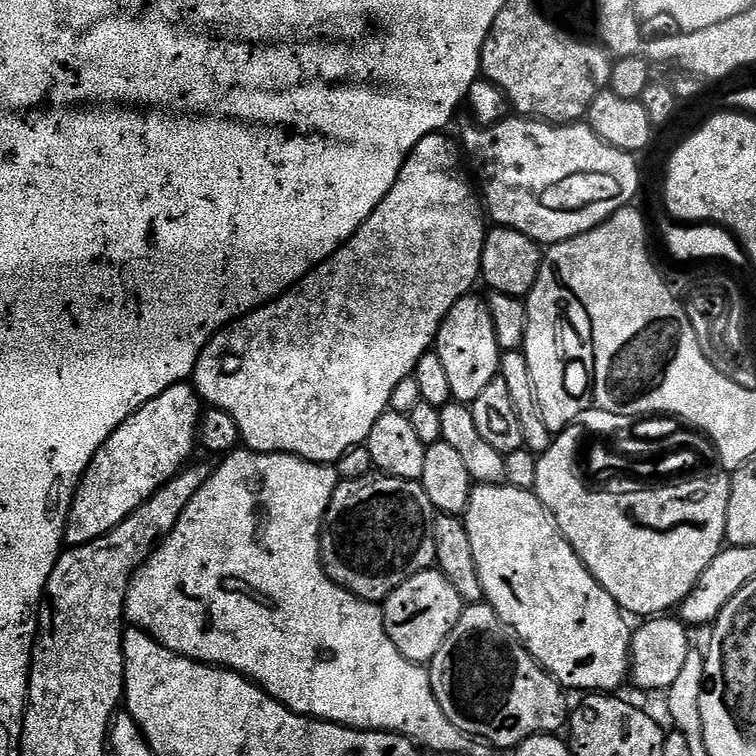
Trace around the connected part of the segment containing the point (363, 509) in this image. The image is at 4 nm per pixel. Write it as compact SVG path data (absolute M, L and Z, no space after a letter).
M387 474L340 480L330 498L330 506L324 512L324 523L320 525L320 563L325 574L358 600L387 600L395 588L402 586L402 582L414 574L429 571L435 565L434 522L437 515L423 483Z

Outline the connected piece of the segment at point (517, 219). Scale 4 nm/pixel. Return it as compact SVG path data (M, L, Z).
M505 118L499 124L484 127L468 122L460 132L464 139L463 151L467 159L468 156L472 159L472 168L476 171L475 183L483 207L499 227L513 228L541 246L551 246L594 230L619 208L629 207L635 201L632 199L640 188L640 168L633 153L610 146L580 122L557 126L531 118L512 119Z

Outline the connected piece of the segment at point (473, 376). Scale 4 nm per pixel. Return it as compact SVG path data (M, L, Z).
M476 294L462 297L452 307L450 314L446 314L446 318L436 335L434 350L438 354L438 358L442 358L442 366L445 368L450 382L453 401L471 405L472 400L478 398L478 394L482 394L482 390L486 390L486 386L490 386L490 382L500 371L500 357L502 353L498 346L498 338L494 334L494 320L490 318L487 299L480 297L479 300Z

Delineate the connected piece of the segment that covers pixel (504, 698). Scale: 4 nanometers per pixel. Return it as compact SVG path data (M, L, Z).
M487 602L469 604L458 618L454 630L442 642L438 654L430 661L428 677L442 714L467 736L489 740L496 748L515 750L531 736L556 734L570 720L570 704L564 701L565 689L548 673L516 638L515 632L505 626Z

